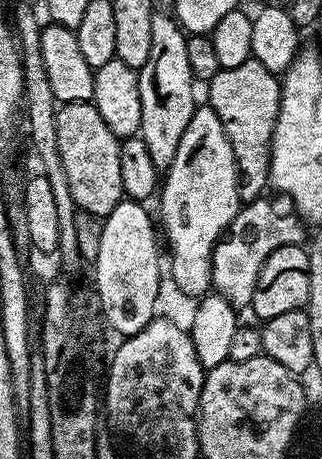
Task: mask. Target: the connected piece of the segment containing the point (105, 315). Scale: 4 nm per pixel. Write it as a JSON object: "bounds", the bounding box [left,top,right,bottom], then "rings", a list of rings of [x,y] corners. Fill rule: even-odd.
{"bounds":[94,200,160,336],"rings":[[[125,200],[119,202],[103,219],[104,227],[98,244],[98,256],[94,263],[96,269],[96,294],[100,297],[98,310],[103,321],[120,336],[137,334],[157,317],[156,297],[160,294],[160,250],[156,247],[156,230],[152,227],[152,218],[148,215],[149,207],[142,202]]]}

